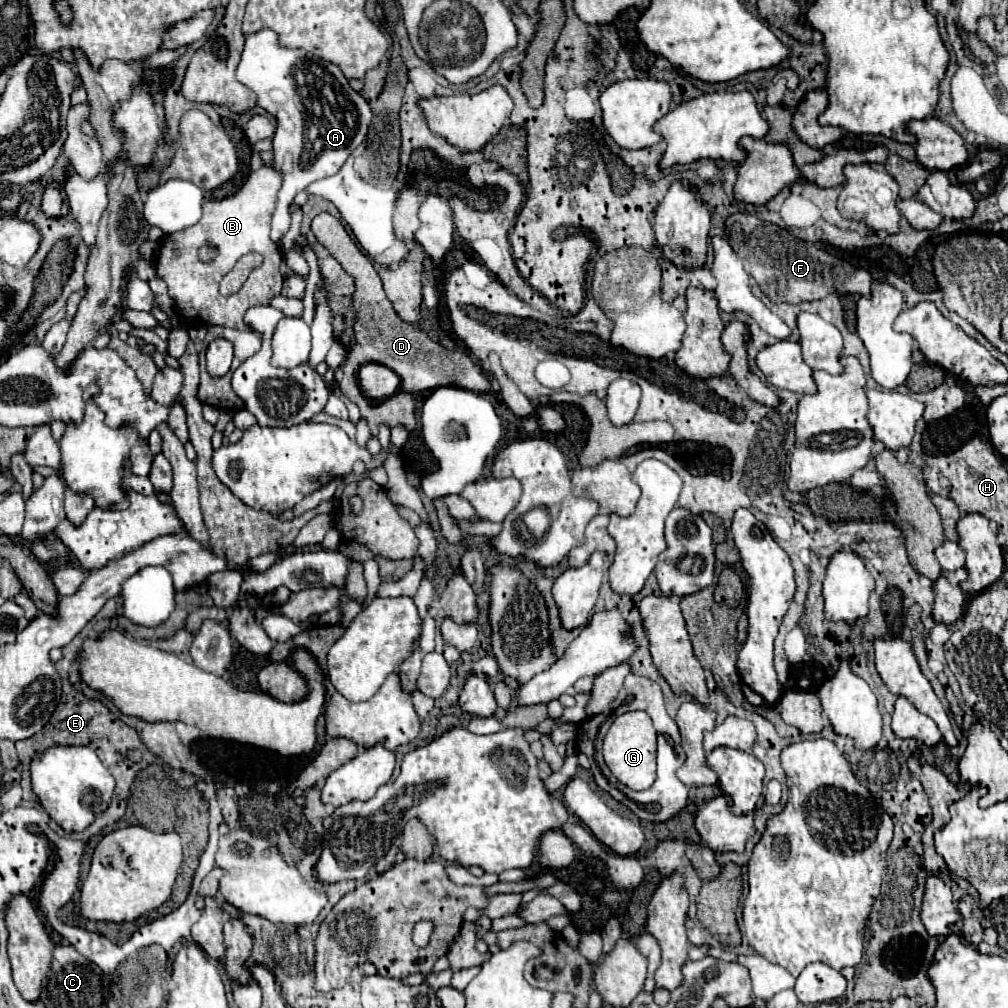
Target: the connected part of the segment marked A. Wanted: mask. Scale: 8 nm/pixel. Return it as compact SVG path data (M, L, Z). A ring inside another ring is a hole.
M262 29L246 37L246 45L236 67L236 79L250 87L258 95L258 105L264 107L278 121L276 133L272 137L272 151L274 151L274 169L282 173L282 187L278 191L278 203L272 215L272 233L270 233L270 239L278 241L290 227L290 203L294 195L304 191L312 181L334 175L344 165L348 155L366 139L372 111L368 101L362 99L362 95L348 85L348 79L334 63L328 63L304 49L282 47L278 41L278 33L272 29Z

